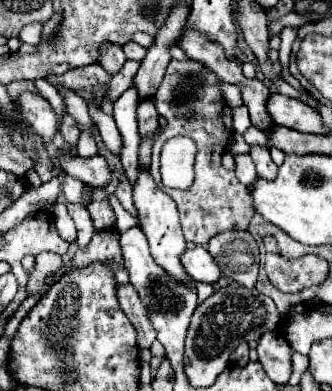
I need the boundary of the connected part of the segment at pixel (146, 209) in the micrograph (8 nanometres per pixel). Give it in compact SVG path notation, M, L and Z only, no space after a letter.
M139 168L139 176L137 176L135 186L133 186L133 202L135 202L135 208L139 212L141 230L143 230L143 234L149 240L151 256L155 258L155 262L159 266L163 266L167 270L167 274L171 274L175 280L179 280L179 282L183 282L187 286L193 286L191 278L185 274L185 270L183 270L183 266L179 262L179 256L185 250L185 238L183 238L181 226L179 226L177 206L175 206L175 202L165 192L159 190L159 186L155 184L155 180L153 180L153 176L151 176L149 170Z

